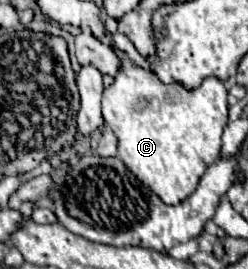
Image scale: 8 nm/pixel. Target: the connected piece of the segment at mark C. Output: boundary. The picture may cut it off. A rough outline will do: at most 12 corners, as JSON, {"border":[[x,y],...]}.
{"border":[[132,64],[104,90],[118,158],[180,204],[220,156],[228,90]]}

